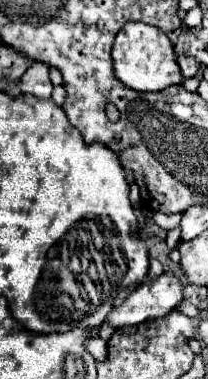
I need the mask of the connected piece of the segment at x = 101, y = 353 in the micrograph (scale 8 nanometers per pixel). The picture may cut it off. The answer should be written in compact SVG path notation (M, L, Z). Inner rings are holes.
M101 337L93 339L93 341L87 345L87 349L89 349L89 353L95 355L95 359L97 359L99 363L107 361L107 343L105 343Z

